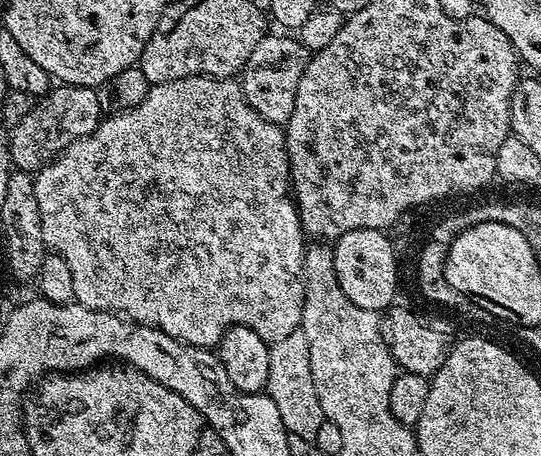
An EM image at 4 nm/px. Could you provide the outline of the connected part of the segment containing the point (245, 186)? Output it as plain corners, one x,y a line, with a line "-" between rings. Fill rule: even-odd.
201,74
184,80
153,83
148,96
144,96
136,108
119,110
116,114
103,117
91,134
68,144
57,158
37,171
34,183
36,202
40,204
45,247
47,251
68,260
76,287
74,301
81,306
87,306
90,310
109,310
134,322
156,326
176,340
203,348
217,347
227,330
234,326
252,328
256,336
271,344
283,340
301,327
306,287
302,273
308,238
302,228
298,207
294,205
286,135
279,123
269,122
250,106
237,81

